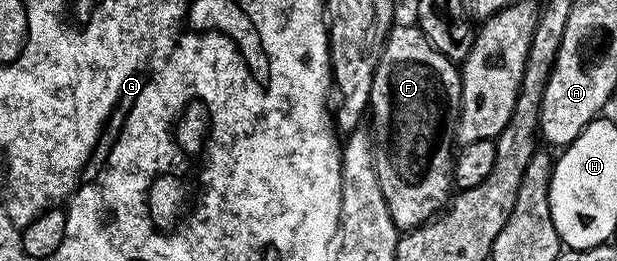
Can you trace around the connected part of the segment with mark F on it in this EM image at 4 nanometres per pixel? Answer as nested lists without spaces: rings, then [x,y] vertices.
[[[399,23],[392,28],[373,75],[369,121],[371,117],[377,183],[381,183],[381,195],[385,195],[393,223],[401,231],[420,229],[431,218],[438,217],[453,196],[457,152],[455,127],[459,123],[462,78],[460,66],[441,55],[418,24]]]

